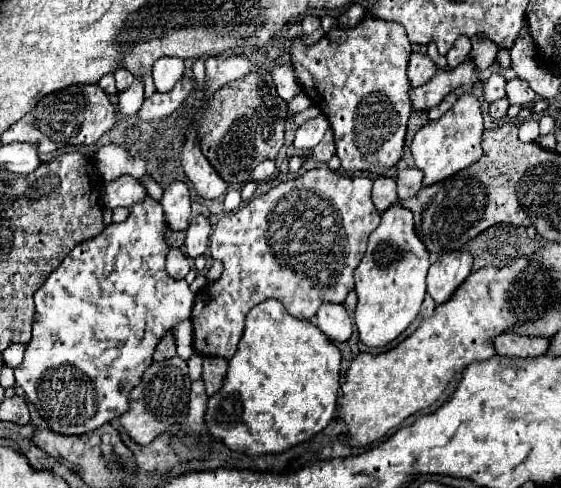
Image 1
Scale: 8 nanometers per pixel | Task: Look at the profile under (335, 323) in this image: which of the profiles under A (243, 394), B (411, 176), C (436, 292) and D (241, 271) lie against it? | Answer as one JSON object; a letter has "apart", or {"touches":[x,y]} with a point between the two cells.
{"A":{"touches":[324,334]},"B":"apart","C":"apart","D":{"touches":[322,304]}}

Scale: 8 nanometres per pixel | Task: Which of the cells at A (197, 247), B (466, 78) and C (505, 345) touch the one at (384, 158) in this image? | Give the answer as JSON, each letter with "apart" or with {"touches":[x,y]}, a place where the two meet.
{"A":"apart","B":{"touches":[409,99]},"C":"apart"}

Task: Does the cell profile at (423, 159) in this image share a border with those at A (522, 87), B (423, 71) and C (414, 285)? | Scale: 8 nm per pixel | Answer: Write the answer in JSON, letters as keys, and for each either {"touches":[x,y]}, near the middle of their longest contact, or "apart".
{"A":"apart","B":"apart","C":"apart"}

